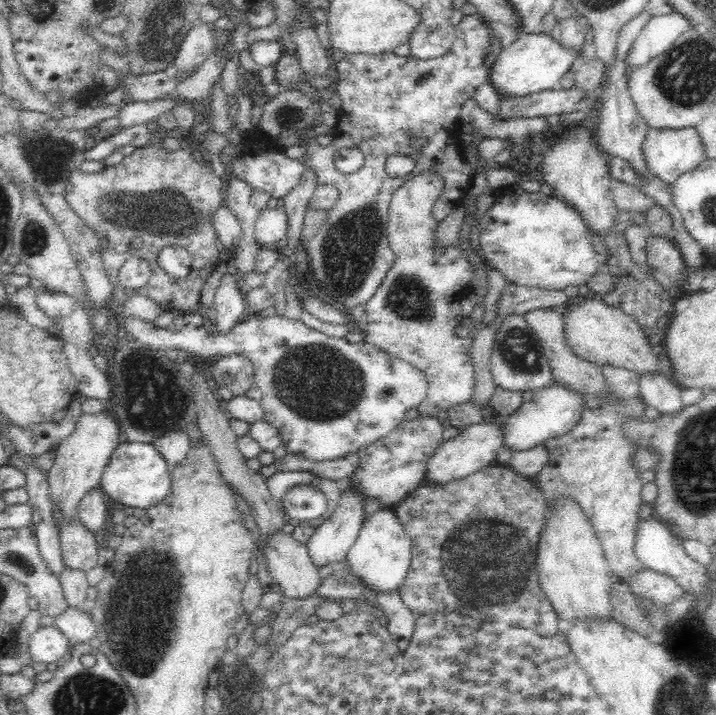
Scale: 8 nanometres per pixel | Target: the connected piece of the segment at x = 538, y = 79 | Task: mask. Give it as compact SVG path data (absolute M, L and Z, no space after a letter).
M540 33L524 36L501 48L488 72L486 82L504 98L530 96L559 87L559 80L575 66L576 53L557 44L550 36Z

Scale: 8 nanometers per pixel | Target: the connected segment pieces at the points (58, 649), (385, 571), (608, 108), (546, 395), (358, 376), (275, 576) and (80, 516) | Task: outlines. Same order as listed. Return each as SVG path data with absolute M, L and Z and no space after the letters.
M55 625L40 627L28 640L28 653L31 662L50 664L59 661L71 646L62 631Z
M381 508L372 514L368 520L363 520L356 542L350 547L345 558L350 571L372 591L391 593L398 591L404 586L412 565L412 543L406 534L404 527L397 520L395 510Z
M646 9L636 18L632 18L622 31L618 39L618 46L616 49L617 57L613 62L613 69L611 70L611 75L607 80L608 90L604 92L604 112L599 115L599 125L595 135L597 136L598 145L600 149L606 151L606 154L618 157L622 161L626 161L634 171L636 175L644 177L649 177L646 161L644 160L644 155L642 154L642 142L649 131L648 123L644 122L644 119L640 118L636 108L631 102L631 97L627 88L626 83L626 66L624 66L624 58L626 58L626 52L628 48L633 44L633 41L640 34L641 29L644 28L646 24L651 20L648 10Z
M549 384L540 390L535 390L530 402L522 403L512 414L506 414L501 426L504 429L503 450L509 452L524 452L536 446L542 446L550 438L564 436L580 420L582 408L587 401L584 395L566 389L562 385Z
M198 312L188 316L176 316L169 326L164 328L156 327L152 323L147 323L144 319L131 316L126 320L121 320L121 325L125 327L127 332L140 344L145 344L148 349L164 352L166 350L178 350L178 352L190 352L200 358L201 363L208 363L209 361L217 358L218 356L228 356L232 354L242 354L248 360L253 362L255 368L255 385L258 387L262 396L259 400L260 407L262 407L262 420L268 424L272 424L272 427L277 430L277 434L280 436L281 445L286 447L288 454L296 455L300 454L304 456L306 460L312 460L313 462L330 462L330 460L338 460L348 454L359 454L362 448L368 448L370 444L376 444L378 440L384 440L384 437L388 437L392 432L396 431L399 424L404 422L404 416L406 413L414 408L418 408L424 400L426 400L428 381L426 375L420 372L417 368L414 368L411 364L408 364L402 359L397 359L388 353L381 351L378 347L374 347L368 343L362 341L358 343L351 343L343 338L330 337L323 334L321 331L314 331L308 326L304 325L300 319L290 320L286 315L278 317L278 315L271 315L268 318L259 318L255 314L251 314L240 324L235 325L234 328L229 329L226 332L221 332L212 328L206 324Z
M282 529L264 535L266 535L266 540L263 541L265 544L262 548L262 556L265 558L272 582L278 584L288 598L302 599L312 596L312 592L322 583L322 577L319 570L314 567L314 563L310 561L306 544L300 543L290 533L285 533Z
M98 487L84 498L77 514L77 520L96 537L98 532L103 529L109 512L106 495Z

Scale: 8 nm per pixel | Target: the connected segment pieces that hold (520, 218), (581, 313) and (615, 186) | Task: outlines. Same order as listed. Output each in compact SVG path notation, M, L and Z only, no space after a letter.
M516 188L516 192L506 191L486 211L479 228L484 262L488 268L500 272L510 284L562 291L566 286L584 285L598 269L605 268L608 258L608 249L603 238L586 227L580 219L580 213L555 194L526 192L522 188Z
M589 295L586 298L577 297L559 310L564 321L564 342L581 359L597 366L620 366L637 375L662 371L658 357L652 355L646 333L621 308L610 306L595 295Z
M612 180L609 189L619 211L634 211L644 215L647 210L656 205L653 198L646 196L642 190L631 184L626 184L624 181Z

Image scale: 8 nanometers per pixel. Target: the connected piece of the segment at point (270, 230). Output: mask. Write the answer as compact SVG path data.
M266 207L259 212L255 222L256 241L265 247L284 240L287 233L288 219L285 207Z

